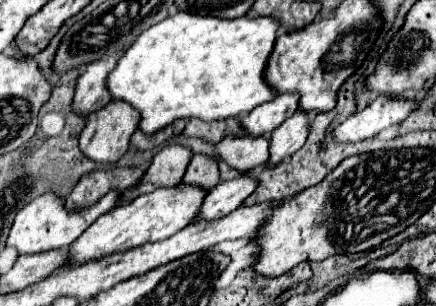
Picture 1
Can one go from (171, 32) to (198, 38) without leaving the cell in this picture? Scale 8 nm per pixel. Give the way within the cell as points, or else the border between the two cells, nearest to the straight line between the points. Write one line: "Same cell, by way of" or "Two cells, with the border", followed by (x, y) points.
Same cell, by way of (184, 37)

